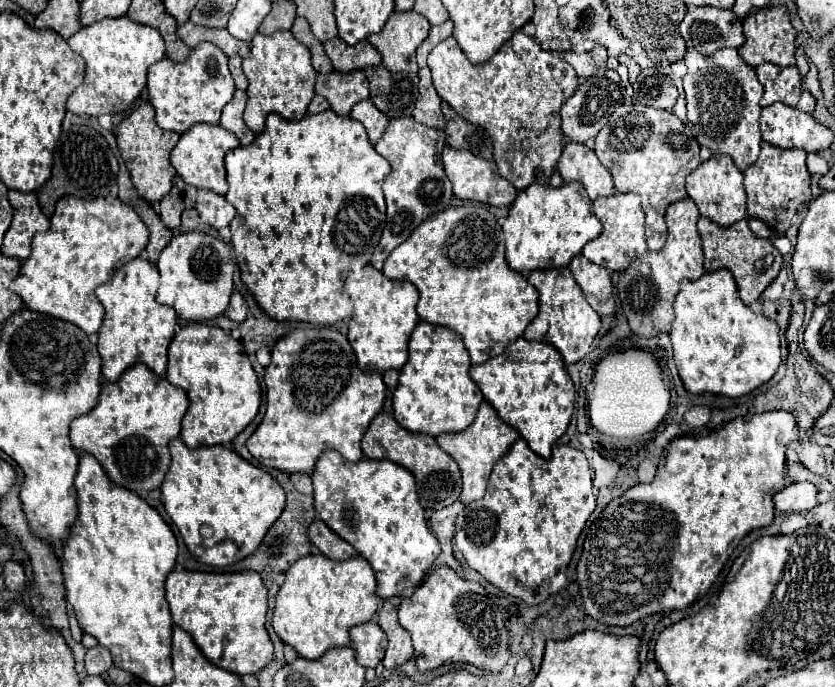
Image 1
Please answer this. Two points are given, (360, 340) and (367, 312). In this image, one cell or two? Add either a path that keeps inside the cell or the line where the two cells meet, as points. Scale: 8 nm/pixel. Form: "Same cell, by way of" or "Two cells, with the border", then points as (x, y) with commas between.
Same cell, by way of (363, 341), (374, 337)

